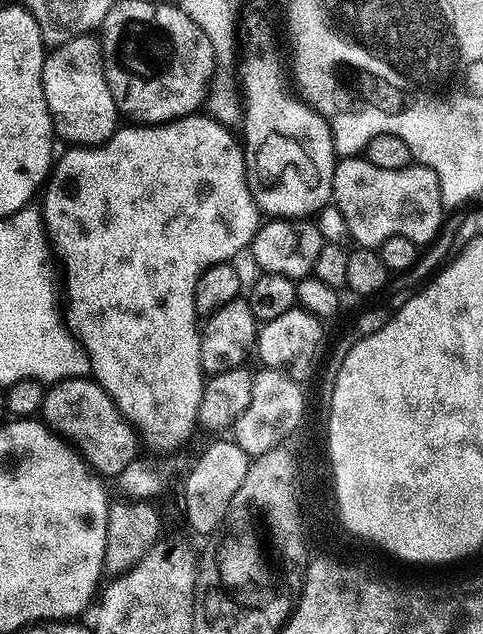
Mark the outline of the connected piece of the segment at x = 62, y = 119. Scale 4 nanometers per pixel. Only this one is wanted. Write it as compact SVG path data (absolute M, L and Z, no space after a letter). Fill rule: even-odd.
M91 34L79 35L65 43L57 43L45 54L42 65L42 89L46 97L48 111L52 115L55 134L60 135L68 145L98 147L118 130L118 112L115 97L110 93L107 77L104 75L106 55L101 48L101 40Z

